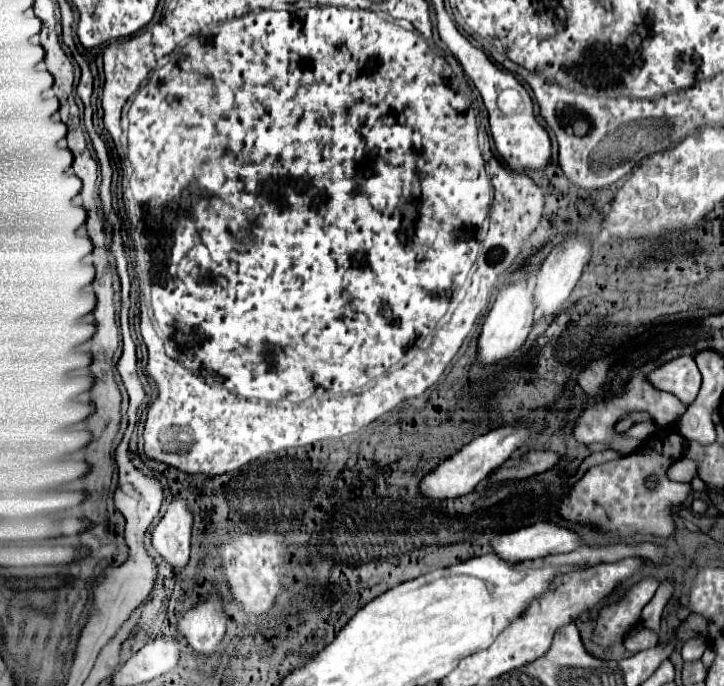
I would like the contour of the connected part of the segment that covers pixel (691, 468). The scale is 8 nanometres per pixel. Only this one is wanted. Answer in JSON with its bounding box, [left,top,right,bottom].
[667,459,697,483]

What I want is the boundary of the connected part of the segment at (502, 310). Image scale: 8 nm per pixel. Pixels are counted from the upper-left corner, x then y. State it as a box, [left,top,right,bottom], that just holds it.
[477,283,533,365]

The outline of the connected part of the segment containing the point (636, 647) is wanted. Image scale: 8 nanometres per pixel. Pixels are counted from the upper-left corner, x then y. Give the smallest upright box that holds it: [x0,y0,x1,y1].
[623,629,657,653]

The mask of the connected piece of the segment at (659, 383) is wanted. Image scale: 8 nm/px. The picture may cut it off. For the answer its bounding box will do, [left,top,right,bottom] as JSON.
[649,357,701,403]

